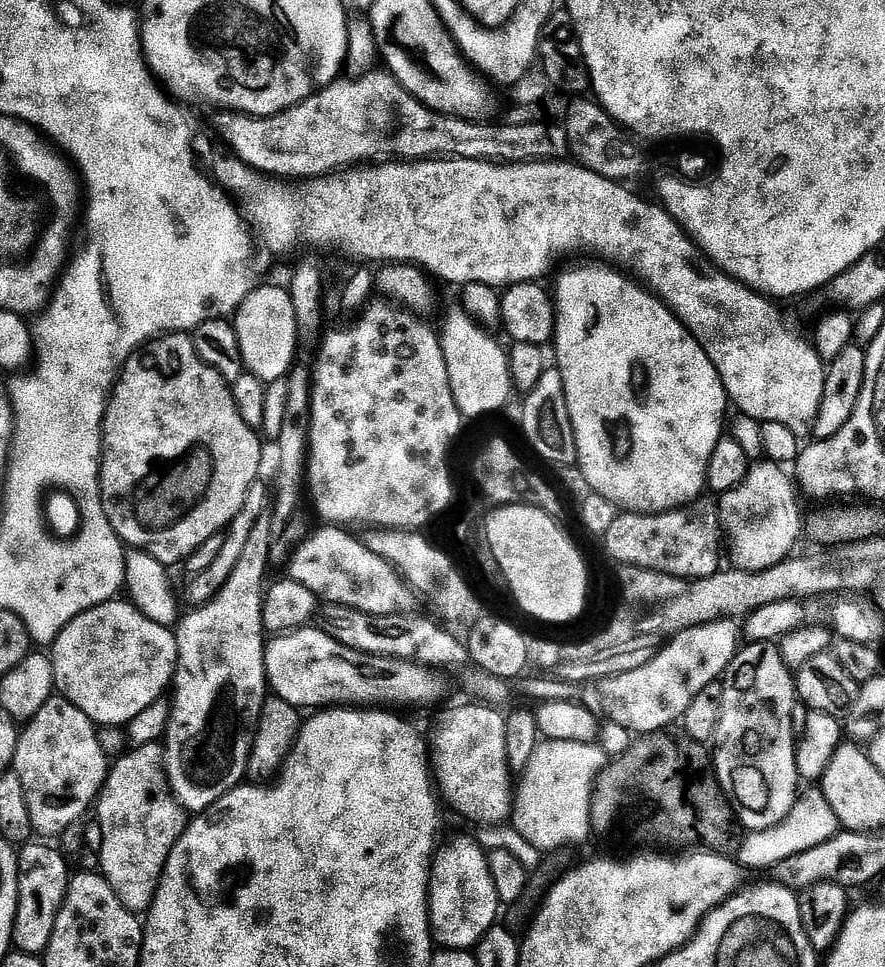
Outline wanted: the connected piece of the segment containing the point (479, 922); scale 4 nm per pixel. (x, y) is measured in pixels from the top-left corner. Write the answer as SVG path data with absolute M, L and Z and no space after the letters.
M456 840L449 848L441 847L437 851L432 862L432 880L428 884L428 919L432 921L432 939L440 948L462 948L465 950L475 949L476 944L482 937L492 928L497 927L498 920L496 915L502 911L502 905L498 898L498 890L494 890L494 878L490 878L490 870L488 869L488 860L485 849L480 849L472 840Z

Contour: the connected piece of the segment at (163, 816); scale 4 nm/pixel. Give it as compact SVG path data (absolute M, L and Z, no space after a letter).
M159 743L141 744L128 751L125 751L109 767L108 776L104 779L104 787L100 789L98 803L94 808L94 812L100 815L98 871L110 886L110 890L114 890L118 902L126 906L126 910L144 914L152 907L160 885L160 875L164 872L170 850L175 846L176 839L184 833L186 813L168 790L166 777L162 771L161 745Z

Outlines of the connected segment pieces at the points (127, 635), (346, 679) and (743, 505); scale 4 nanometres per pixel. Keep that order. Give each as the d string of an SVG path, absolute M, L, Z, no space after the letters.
M117 598L115 600L108 600L105 604L99 604L82 614L78 614L78 618L70 621L60 631L58 638L51 644L50 655L52 657L52 665L54 666L55 691L59 695L63 696L65 700L70 701L74 706L78 706L78 710L82 710L82 714L89 716L92 719L92 723L97 726L127 726L131 720L138 718L138 714L142 714L142 710L146 710L146 706L157 703L163 697L160 695L163 692L165 695L169 691L176 674L176 633L167 624L150 622L150 618L146 618L146 614L139 612L136 605L127 599Z
M315 626L275 633L264 645L264 672L275 696L282 698L282 702L290 702L297 710L380 702L388 696L398 704L418 702L436 688L436 680L432 677L435 675L422 665L385 656L367 656L334 642L334 638L322 634Z
M758 460L749 465L748 474L743 482L732 491L723 493L718 500L720 527L724 533L727 545L730 544L730 554L733 564L739 571L761 572L778 565L791 557L794 546L801 539L803 531L802 512L798 510L798 497L791 475L781 465L769 460Z

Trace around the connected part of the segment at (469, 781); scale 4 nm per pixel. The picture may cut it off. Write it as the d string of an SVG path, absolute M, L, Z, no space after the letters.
M483 702L464 704L461 708L452 708L436 724L436 737L430 740L430 760L434 765L434 780L443 799L456 812L461 812L468 820L481 820L484 824L500 824L509 819L514 811L511 773L506 767L506 716L499 707Z

